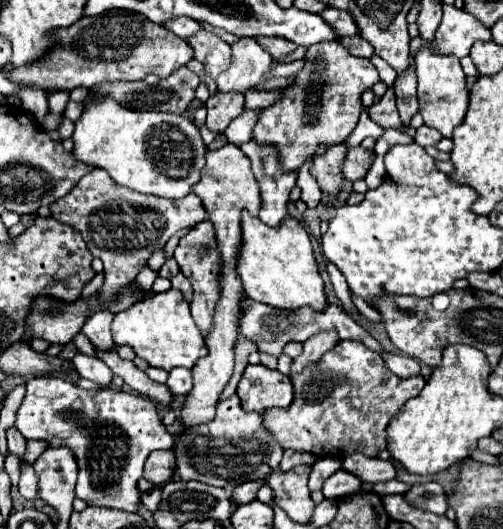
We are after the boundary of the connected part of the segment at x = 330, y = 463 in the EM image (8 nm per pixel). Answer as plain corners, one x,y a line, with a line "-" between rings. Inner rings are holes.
324,457
324,459
318,459
314,463
314,469
312,469
312,475
310,475
310,481
308,481
308,487
310,491
320,491
324,479
328,475
332,475
334,471
340,469
340,459
338,457

